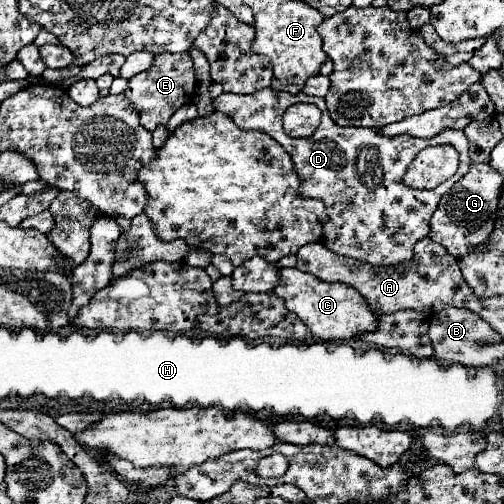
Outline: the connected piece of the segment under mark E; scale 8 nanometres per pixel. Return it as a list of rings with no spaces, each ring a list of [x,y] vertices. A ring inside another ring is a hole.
[[[163,53],[155,55],[155,63],[149,71],[143,71],[129,79],[129,85],[125,89],[127,99],[139,109],[141,113],[141,125],[149,131],[153,131],[157,125],[165,125],[169,117],[185,103],[189,103],[195,97],[197,85],[193,75],[193,61],[189,53]]]

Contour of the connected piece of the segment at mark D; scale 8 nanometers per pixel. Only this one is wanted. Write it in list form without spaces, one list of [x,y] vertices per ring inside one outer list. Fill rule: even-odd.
[[[261,89],[253,95],[235,95],[235,93],[223,93],[217,99],[213,99],[213,105],[217,111],[231,115],[231,119],[235,121],[235,125],[243,127],[243,129],[259,129],[265,131],[267,135],[271,135],[293,159],[293,169],[301,179],[301,195],[303,197],[313,197],[313,199],[321,199],[325,203],[325,211],[329,221],[323,225],[323,237],[321,243],[335,251],[337,255],[345,255],[345,257],[353,257],[371,265],[397,265],[401,261],[409,261],[413,257],[413,247],[419,239],[429,235],[429,219],[435,213],[443,193],[455,183],[459,181],[467,171],[469,171],[469,141],[463,135],[463,131],[443,131],[433,139],[417,139],[417,137],[409,137],[409,135],[397,135],[397,137],[383,137],[381,133],[377,133],[375,129],[367,129],[367,127],[339,127],[337,123],[333,123],[329,119],[329,111],[325,105],[325,99],[321,97],[309,97],[305,93],[297,93],[297,95],[289,95],[289,93],[281,93],[275,89]],[[295,103],[313,103],[323,111],[323,119],[321,125],[317,127],[317,131],[307,137],[307,139],[293,139],[289,137],[283,127],[281,127],[281,119],[283,113],[287,111],[287,107],[295,105]],[[431,145],[451,145],[457,149],[459,153],[459,169],[457,173],[447,179],[445,183],[441,183],[437,189],[433,191],[415,191],[403,185],[401,177],[407,171],[409,163],[415,159],[415,155]]]

